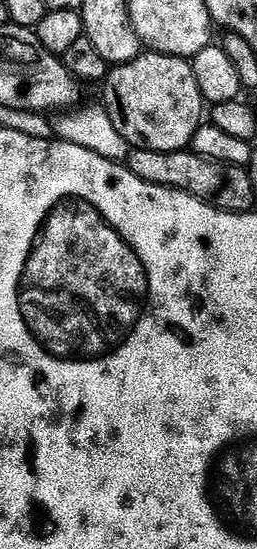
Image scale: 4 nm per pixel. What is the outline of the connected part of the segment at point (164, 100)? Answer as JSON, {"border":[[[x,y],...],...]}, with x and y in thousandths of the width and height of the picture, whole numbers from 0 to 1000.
{"border":[[[549,95],[533,106],[510,106],[502,113],[479,113],[471,120],[436,120],[424,135],[405,142],[405,180],[397,191],[416,200],[428,219],[444,226],[444,233],[459,233],[459,240],[498,257],[502,268],[537,273],[595,273],[599,277],[677,277],[681,273],[728,273],[739,266],[743,248],[763,231],[782,228],[786,209],[802,200],[794,179],[778,173],[770,160],[770,146],[755,146],[755,131],[747,129],[743,111],[728,106],[681,106],[669,98],[615,98],[603,95]]]}

